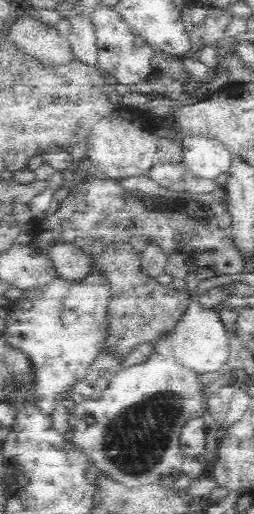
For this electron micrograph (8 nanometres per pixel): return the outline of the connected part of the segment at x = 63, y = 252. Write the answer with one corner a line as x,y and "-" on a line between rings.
54,241
46,250
45,257
52,263
59,278
76,280
89,274
92,260
82,247
72,243

